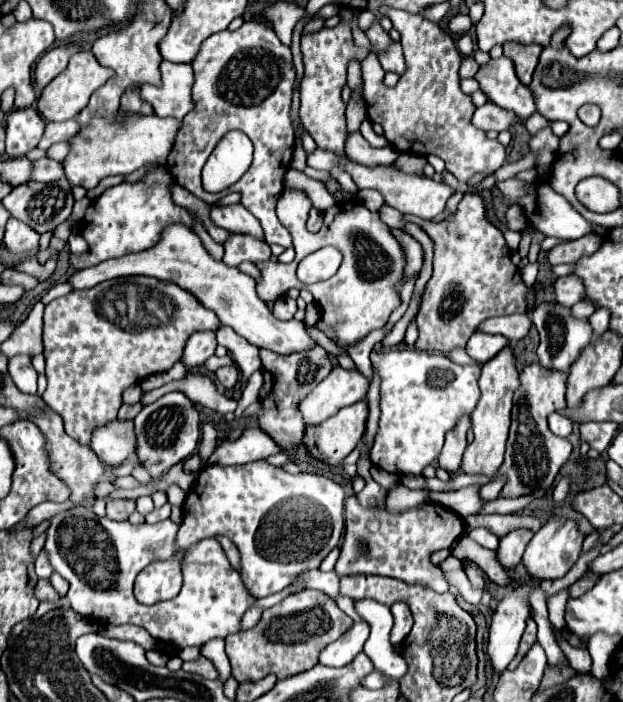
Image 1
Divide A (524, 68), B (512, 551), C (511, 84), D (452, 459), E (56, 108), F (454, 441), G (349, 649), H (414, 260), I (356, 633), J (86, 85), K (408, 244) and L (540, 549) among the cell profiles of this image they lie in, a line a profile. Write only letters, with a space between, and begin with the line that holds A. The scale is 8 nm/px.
A
B
C
D F
E J
G I
H K
L

